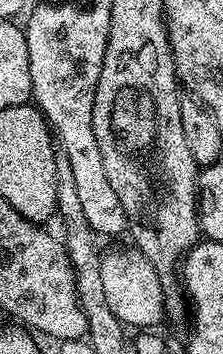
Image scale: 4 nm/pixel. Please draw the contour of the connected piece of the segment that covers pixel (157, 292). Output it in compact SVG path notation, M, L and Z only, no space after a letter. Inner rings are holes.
M114 248L104 252L100 258L100 279L103 285L104 297L108 308L116 315L119 321L127 327L136 326L140 330L157 327L156 325L166 316L165 288L154 266L148 261L146 255L138 248Z

